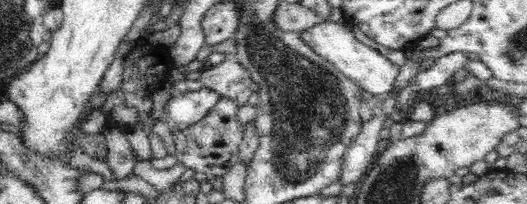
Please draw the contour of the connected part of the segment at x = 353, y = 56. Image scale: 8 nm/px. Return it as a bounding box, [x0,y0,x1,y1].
[300,21,400,96]

